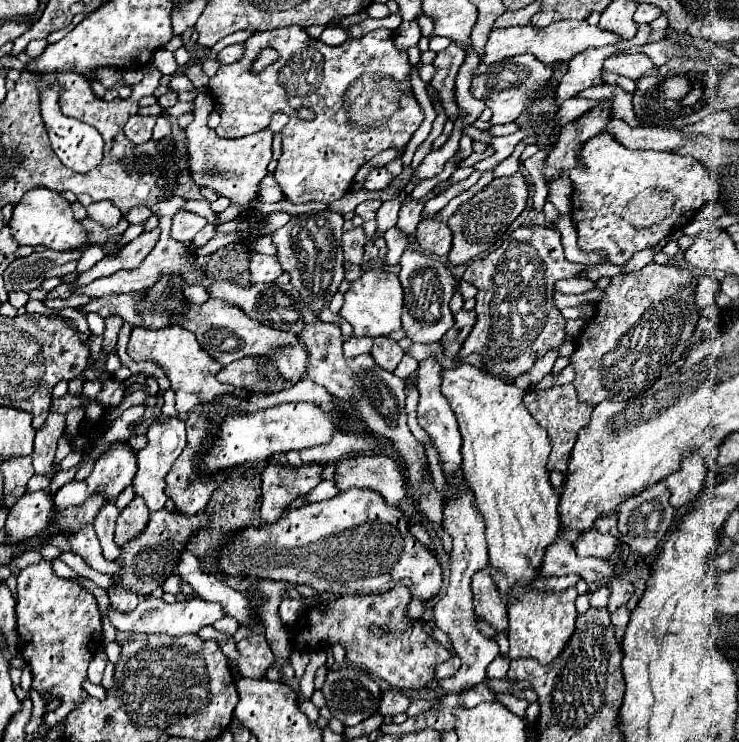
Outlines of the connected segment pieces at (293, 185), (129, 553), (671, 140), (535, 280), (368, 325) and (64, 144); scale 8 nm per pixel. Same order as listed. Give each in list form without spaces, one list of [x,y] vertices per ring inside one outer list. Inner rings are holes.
[[[299,26],[279,28],[271,32],[255,32],[245,40],[243,58],[235,64],[221,66],[209,80],[209,94],[221,106],[221,124],[215,132],[223,138],[239,138],[259,132],[269,126],[273,112],[289,114],[283,134],[283,152],[277,160],[273,178],[283,188],[283,194],[293,204],[323,202],[331,204],[345,196],[353,184],[357,170],[375,154],[397,148],[405,150],[415,130],[425,120],[425,112],[417,102],[411,88],[411,62],[405,50],[397,50],[395,32],[373,30],[361,38],[347,40],[333,48],[315,40],[307,30]],[[259,48],[277,48],[279,60],[265,68],[259,76],[249,74],[251,56],[259,54]],[[371,76],[371,80],[383,80],[383,76],[395,76],[399,92],[403,92],[403,104],[387,116],[383,124],[367,124],[367,128],[351,128],[347,116],[339,116],[339,100],[347,96],[351,84]],[[299,108],[311,108],[315,120],[299,120]]]
[[[161,508],[159,512],[151,512],[145,530],[121,546],[121,554],[115,560],[121,566],[121,570],[111,576],[113,586],[123,584],[123,588],[131,588],[131,592],[137,592],[139,596],[149,596],[155,588],[163,586],[163,582],[169,576],[175,574],[175,568],[179,566],[179,556],[185,550],[185,544],[191,540],[195,530],[199,530],[209,520],[211,520],[211,514],[207,512],[199,512],[193,516],[187,516],[177,510],[171,512],[167,508]]]
[[[611,120],[605,126],[605,132],[611,132],[623,146],[627,148],[643,148],[643,150],[677,150],[681,144],[687,144],[693,136],[681,130],[667,128],[631,128],[623,120]]]
[[[519,226],[497,250],[489,252],[483,258],[473,260],[463,274],[463,280],[477,288],[477,296],[475,296],[477,324],[473,326],[469,338],[459,350],[459,356],[467,356],[471,352],[481,354],[485,358],[487,370],[493,372],[495,376],[507,374],[515,378],[529,372],[539,358],[543,358],[549,350],[559,350],[567,340],[567,332],[565,332],[567,320],[561,316],[553,300],[555,282],[565,278],[577,278],[583,270],[585,270],[583,264],[569,262],[563,256],[561,234],[557,230],[547,226]]]
[[[369,220],[363,224],[363,230],[365,230],[365,246],[363,246],[363,268],[365,268],[365,274],[357,280],[357,282],[351,282],[351,288],[345,292],[345,302],[343,302],[343,308],[341,308],[341,316],[353,326],[353,334],[355,336],[387,336],[391,332],[397,332],[401,330],[401,314],[403,314],[403,286],[399,282],[399,276],[397,274],[387,274],[381,270],[381,264],[373,264],[373,256],[377,258],[379,250],[377,246],[373,244],[373,234],[377,230],[377,224],[375,220]]]
[[[59,82],[39,86],[43,122],[47,126],[53,150],[59,156],[59,160],[65,166],[69,166],[71,170],[75,170],[75,172],[89,172],[91,168],[95,168],[103,160],[103,138],[95,128],[87,128],[87,124],[83,124],[80,120],[66,117],[59,112],[57,100],[59,100],[61,92],[63,92],[63,86]]]

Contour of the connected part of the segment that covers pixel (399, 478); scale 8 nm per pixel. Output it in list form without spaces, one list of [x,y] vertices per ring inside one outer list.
[[[381,452],[359,454],[337,462],[335,484],[339,490],[349,490],[353,486],[375,490],[387,504],[399,504],[407,494],[401,464]]]

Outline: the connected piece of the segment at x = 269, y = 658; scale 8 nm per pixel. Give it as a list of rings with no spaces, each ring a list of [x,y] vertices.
[[[263,632],[249,634],[241,642],[237,642],[237,650],[241,652],[239,670],[243,676],[249,678],[263,678],[265,670],[273,664],[275,656]]]

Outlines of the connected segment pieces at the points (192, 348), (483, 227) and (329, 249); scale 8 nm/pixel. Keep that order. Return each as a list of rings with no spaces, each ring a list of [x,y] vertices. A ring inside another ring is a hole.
[[[135,326],[131,332],[131,338],[129,338],[129,344],[127,344],[127,354],[135,362],[147,360],[147,362],[153,362],[163,368],[163,372],[171,380],[171,388],[175,390],[179,414],[189,412],[193,406],[197,406],[201,402],[211,402],[221,394],[247,394],[247,390],[243,390],[243,388],[219,384],[215,380],[215,372],[219,372],[221,364],[215,364],[215,360],[205,350],[201,350],[195,334],[181,326],[159,328],[159,330]]]
[[[521,172],[507,176],[507,178],[495,178],[491,184],[487,184],[477,196],[473,196],[469,202],[465,202],[455,216],[449,218],[449,228],[453,232],[453,244],[447,254],[449,262],[453,266],[467,264],[467,260],[473,260],[481,252],[487,252],[509,228],[509,224],[521,214],[527,200],[527,182]]]
[[[319,210],[293,216],[285,226],[273,232],[273,244],[277,248],[279,262],[285,272],[291,274],[291,284],[301,292],[307,306],[317,314],[325,304],[331,302],[339,284],[345,280],[343,250],[341,250],[341,228],[343,216]]]

